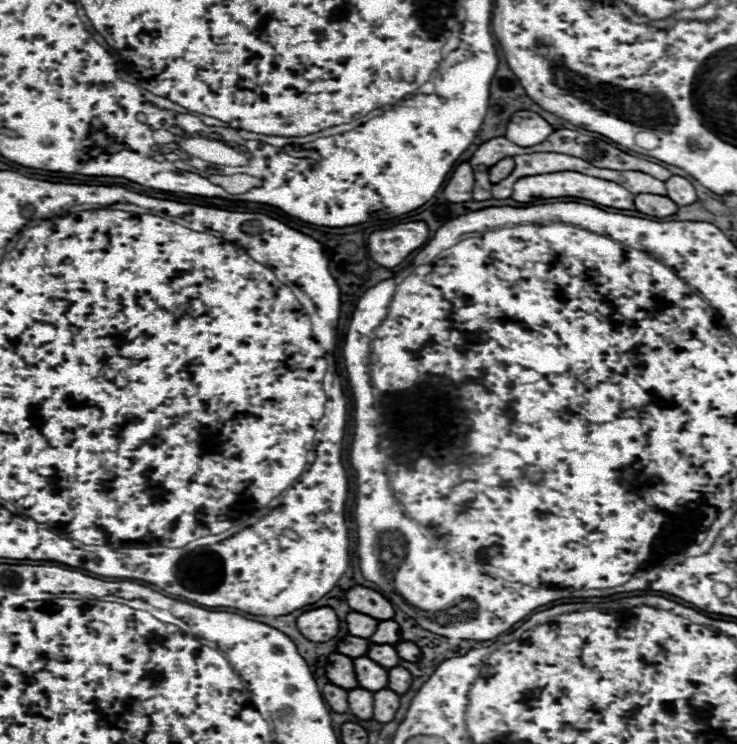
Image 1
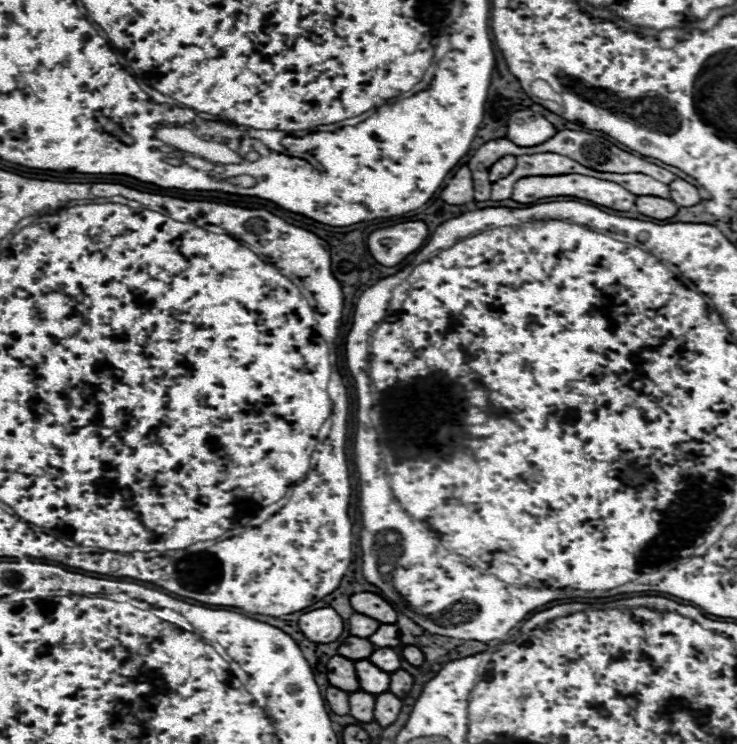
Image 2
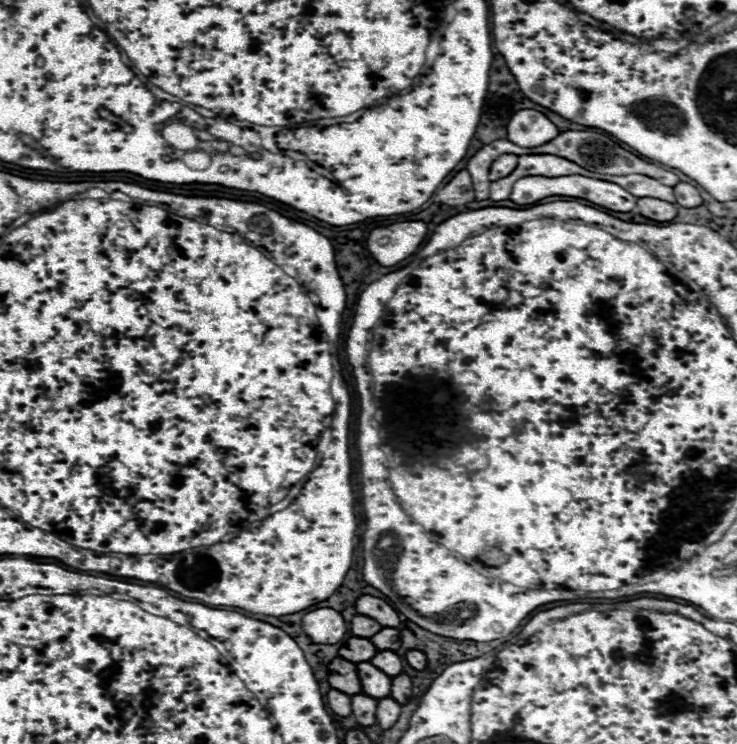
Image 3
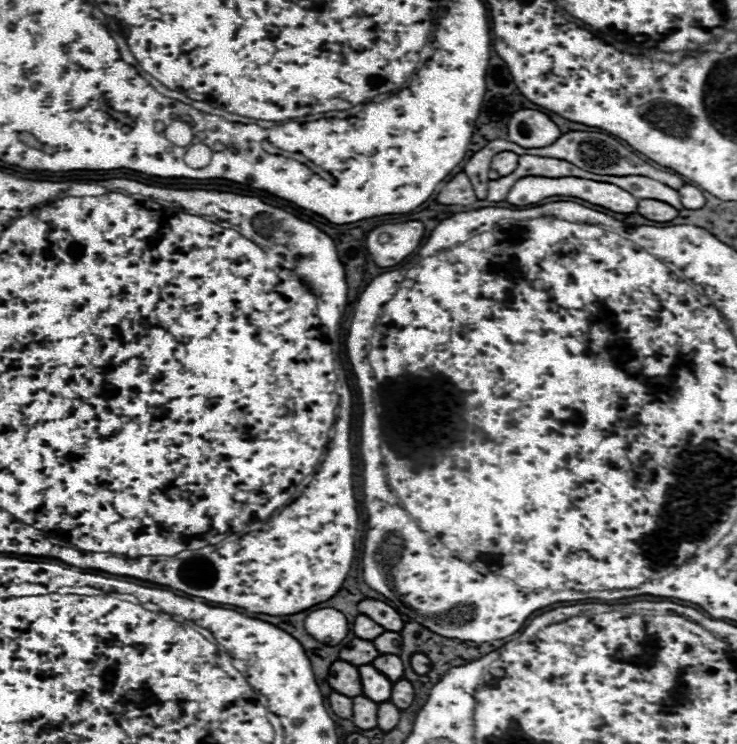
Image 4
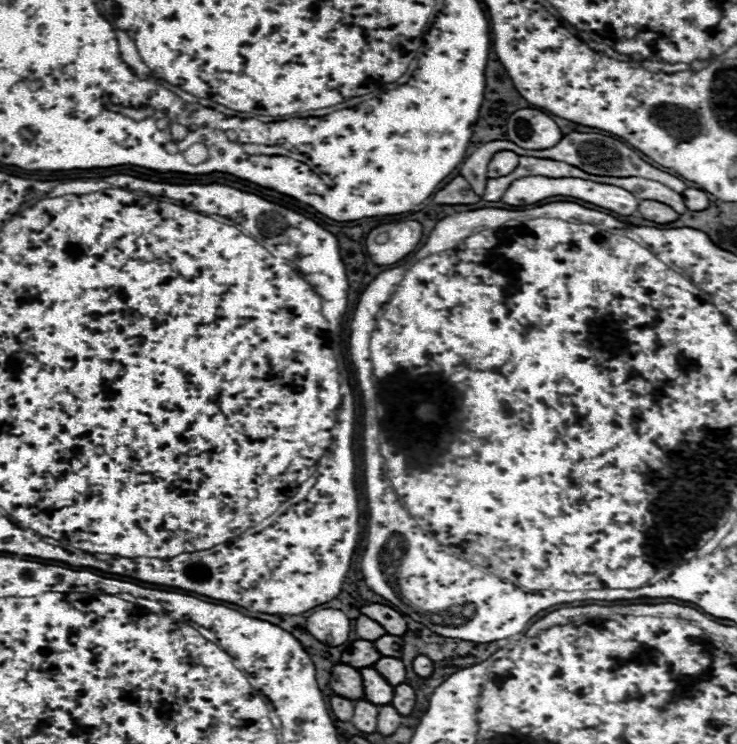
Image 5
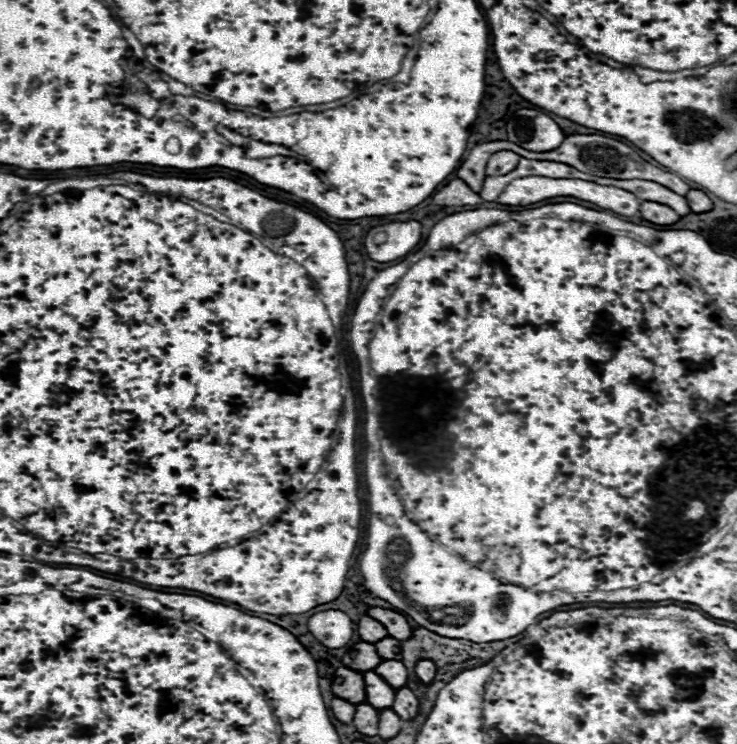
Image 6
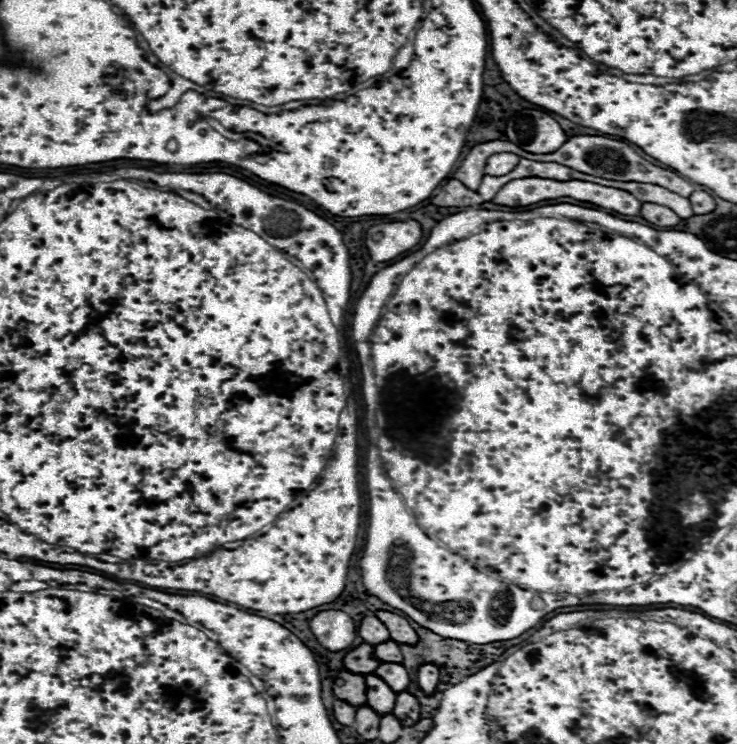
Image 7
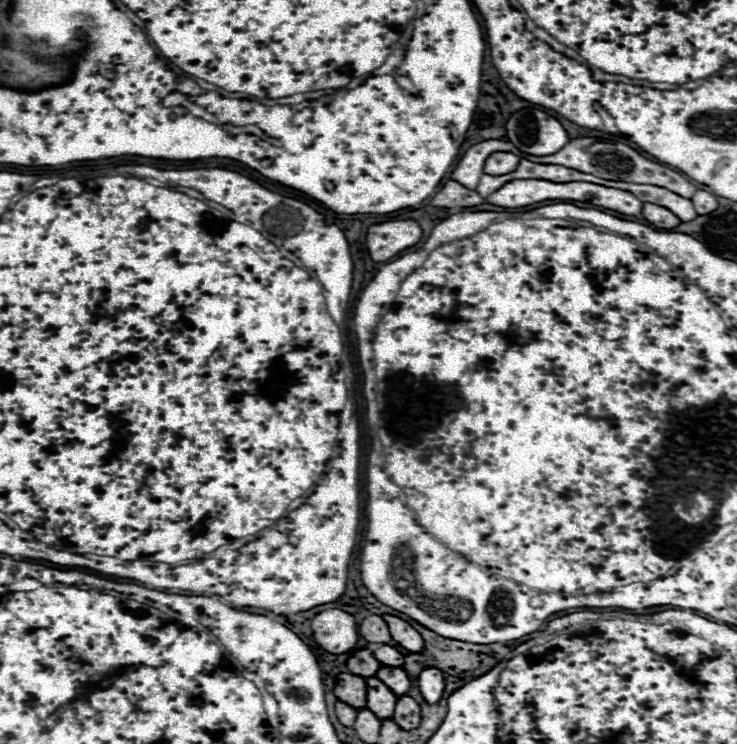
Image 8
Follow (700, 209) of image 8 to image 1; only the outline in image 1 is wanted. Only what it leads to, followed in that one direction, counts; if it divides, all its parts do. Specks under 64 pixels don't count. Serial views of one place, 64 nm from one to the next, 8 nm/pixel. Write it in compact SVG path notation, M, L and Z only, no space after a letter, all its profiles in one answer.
M672 176L666 182L666 192L668 192L666 196L672 202L676 202L678 206L688 206L688 204L692 204L692 202L698 200L694 186L686 178L680 178L680 176Z

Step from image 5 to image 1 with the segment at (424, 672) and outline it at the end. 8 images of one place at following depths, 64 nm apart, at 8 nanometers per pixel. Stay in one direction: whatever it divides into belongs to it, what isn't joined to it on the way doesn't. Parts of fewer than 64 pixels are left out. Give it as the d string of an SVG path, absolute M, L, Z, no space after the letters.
M408 642L398 644L398 646L396 646L396 652L398 652L398 656L400 656L402 660L406 660L406 662L418 662L420 656L422 656L420 648L416 648L416 644L408 644Z

